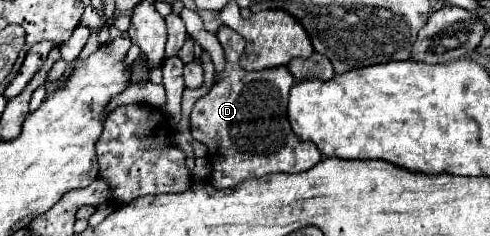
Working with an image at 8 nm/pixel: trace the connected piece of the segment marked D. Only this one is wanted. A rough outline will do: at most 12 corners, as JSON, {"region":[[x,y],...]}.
{"region":[[221,25],[225,69],[191,111],[209,183],[229,189],[321,161],[287,119],[287,67],[245,73]]}

